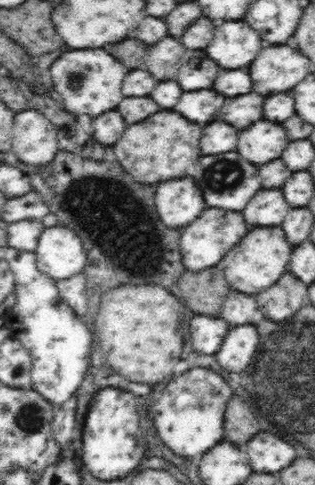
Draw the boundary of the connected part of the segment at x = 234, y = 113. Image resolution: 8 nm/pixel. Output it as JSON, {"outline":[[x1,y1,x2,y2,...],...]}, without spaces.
{"outline":[[249,92,245,96,227,98,223,104,223,120,235,128,247,128,253,122,263,118,263,98,255,92]]}

